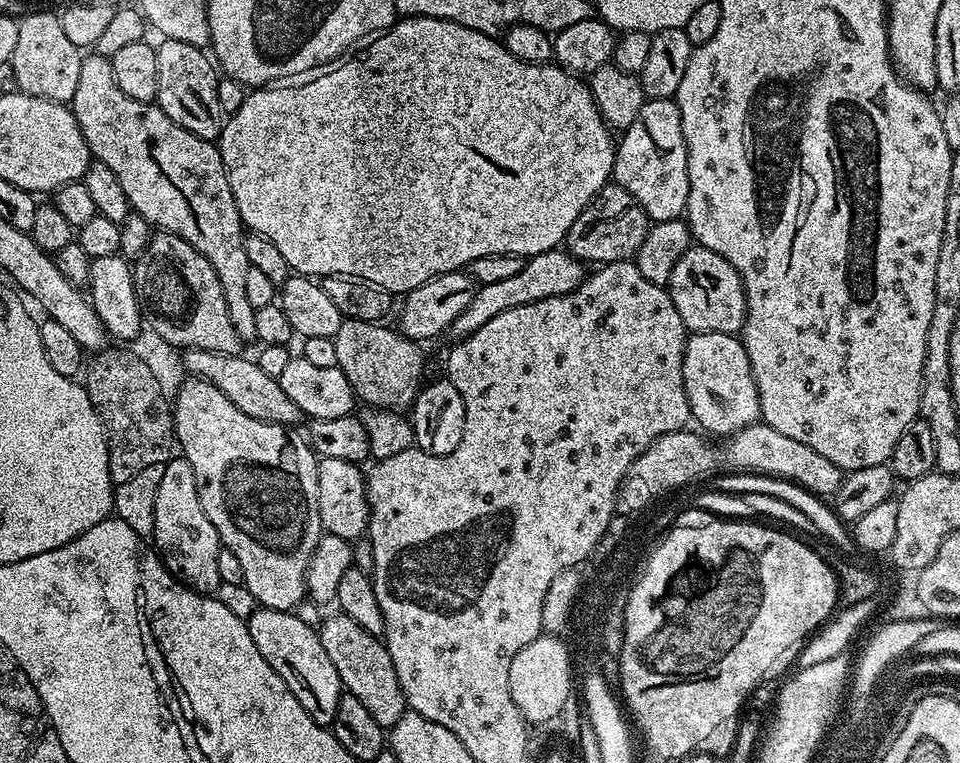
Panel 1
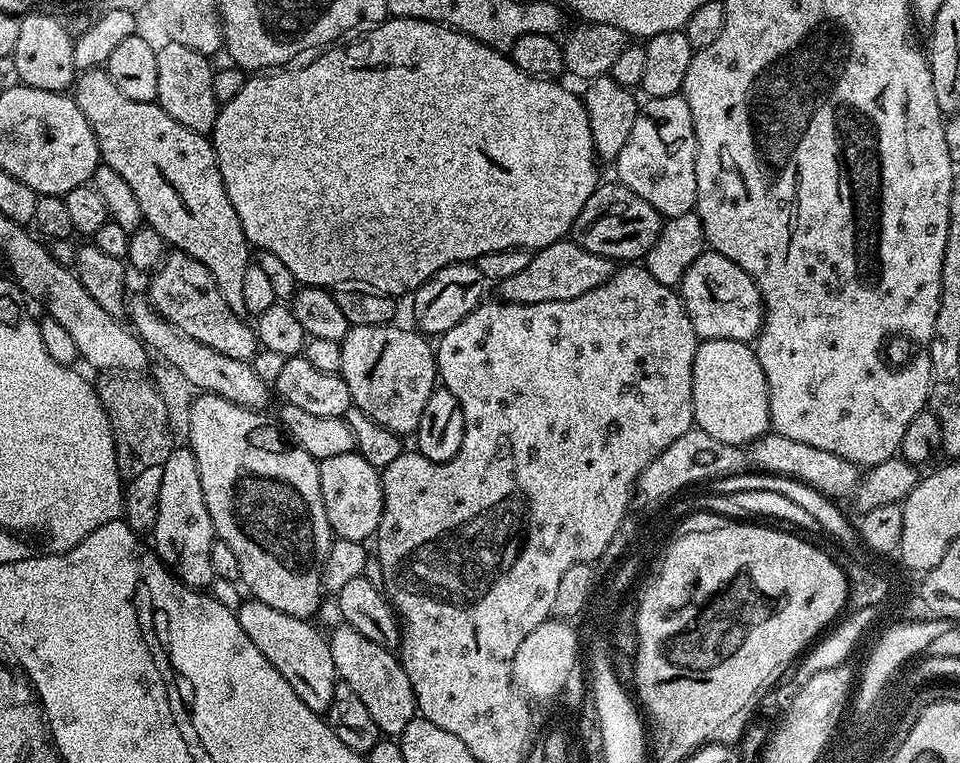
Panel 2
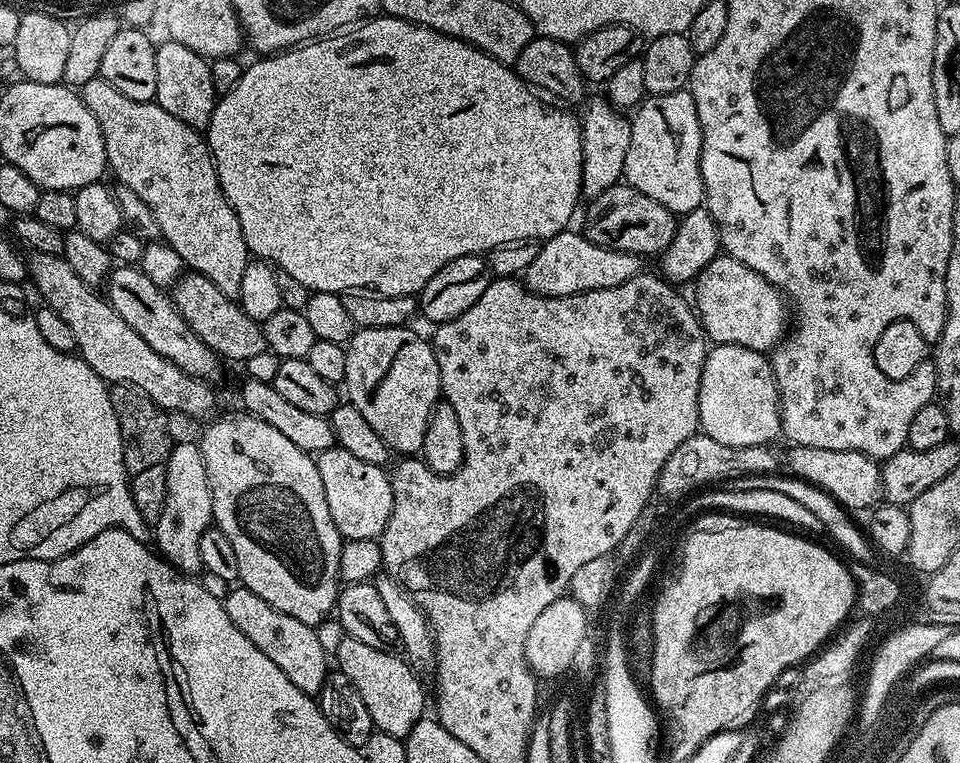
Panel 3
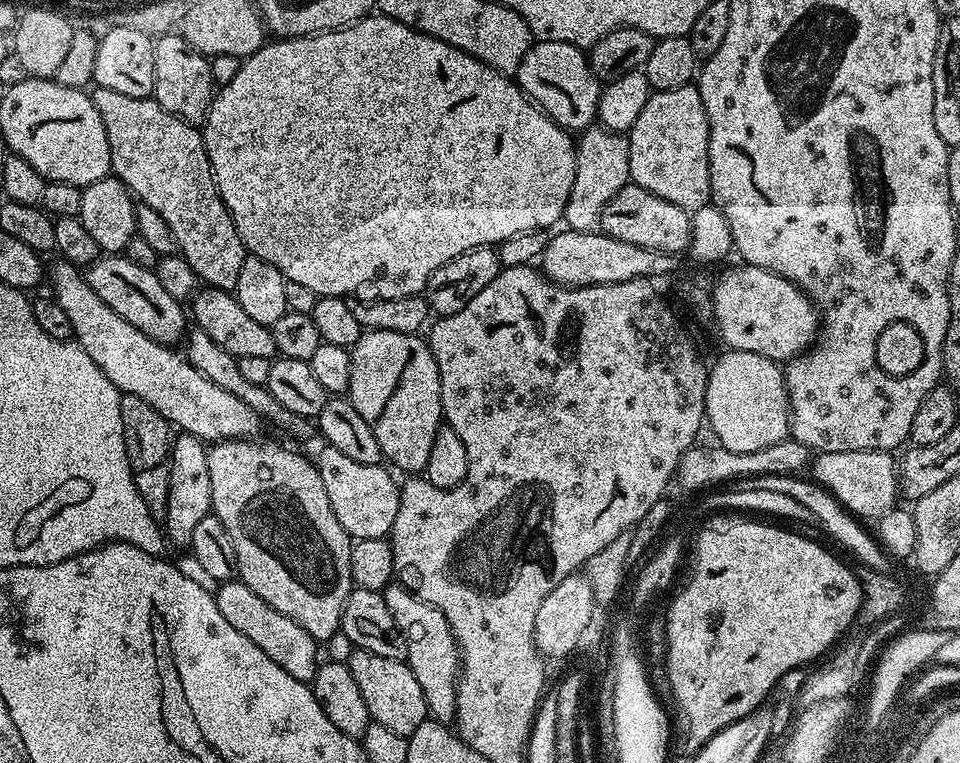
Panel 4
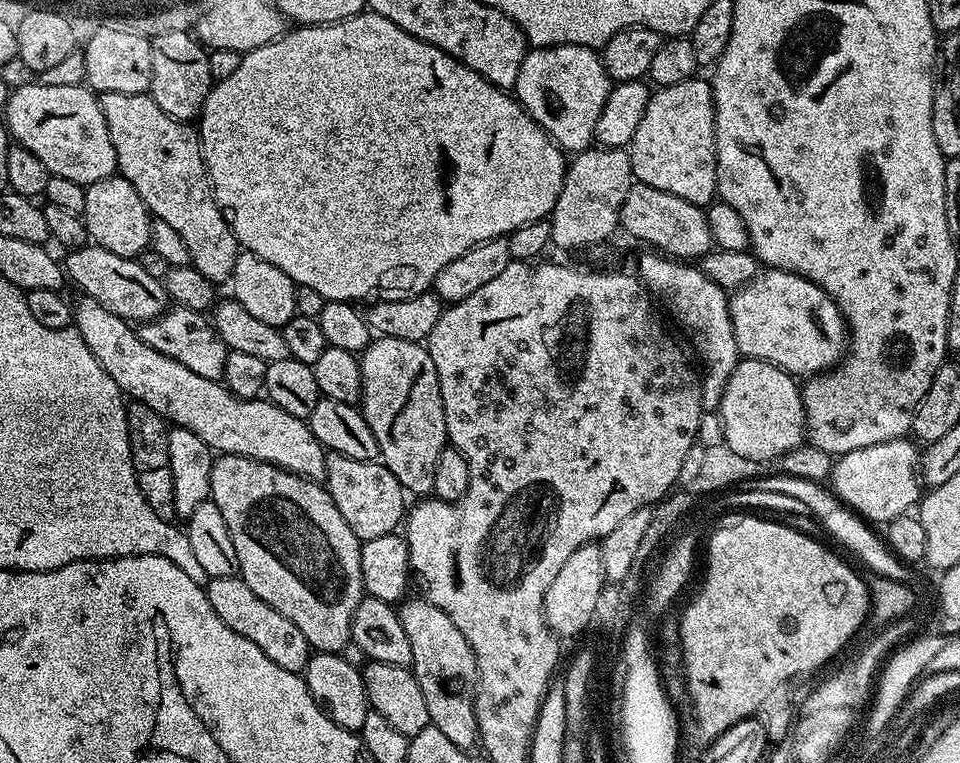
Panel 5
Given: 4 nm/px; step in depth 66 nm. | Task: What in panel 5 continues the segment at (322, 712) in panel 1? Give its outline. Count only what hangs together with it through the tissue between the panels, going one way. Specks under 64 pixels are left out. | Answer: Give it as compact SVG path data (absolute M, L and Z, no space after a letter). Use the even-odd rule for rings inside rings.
M239 575L226 578L214 576L207 583L210 606L214 606L214 614L218 614L218 618L222 618L222 622L226 622L230 630L242 634L242 638L250 638L250 642L254 642L254 646L258 646L258 650L262 650L262 654L266 654L270 662L282 666L282 670L303 673L308 664L310 649L306 638L302 638L302 630L298 630L298 626L294 626L290 618L278 614L274 606L266 606L266 602L262 602L262 598L258 598L258 594L254 594L254 590L250 590L250 586L246 586Z

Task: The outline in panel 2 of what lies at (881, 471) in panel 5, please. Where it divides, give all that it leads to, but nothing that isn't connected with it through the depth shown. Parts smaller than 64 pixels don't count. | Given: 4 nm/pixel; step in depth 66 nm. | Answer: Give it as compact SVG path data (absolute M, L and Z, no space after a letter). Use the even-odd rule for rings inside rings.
M775 430L755 441L750 448L750 460L753 465L757 464L757 469L763 470L768 474L777 476L790 476L793 480L801 480L803 484L809 484L814 490L818 490L823 496L837 498L836 496L851 497L856 491L858 483L857 465L846 462L846 458L838 458L838 454L829 454L827 450L818 450L814 446L806 446L806 442L794 442L794 438L779 436Z

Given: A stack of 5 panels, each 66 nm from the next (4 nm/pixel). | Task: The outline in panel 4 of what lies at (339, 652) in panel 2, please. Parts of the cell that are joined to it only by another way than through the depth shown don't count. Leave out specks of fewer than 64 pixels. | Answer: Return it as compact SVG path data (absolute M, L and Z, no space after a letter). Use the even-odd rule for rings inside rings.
M356 648L346 657L350 674L354 674L354 682L358 682L358 690L362 693L362 702L366 702L371 723L386 726L386 730L394 730L394 734L410 737L424 720L429 719L428 703L422 694L422 686L418 686L418 678L414 678L414 670L404 660L381 658L378 654L370 654L370 650Z

